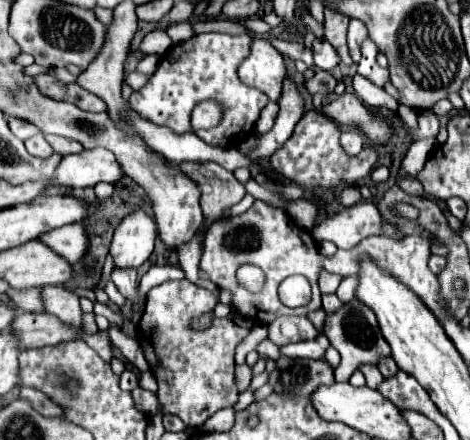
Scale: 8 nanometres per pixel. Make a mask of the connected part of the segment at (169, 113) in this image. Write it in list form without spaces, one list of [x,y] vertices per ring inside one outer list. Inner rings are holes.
[[[201,33],[185,43],[173,45],[163,55],[165,59],[161,59],[149,83],[131,93],[129,105],[133,107],[133,111],[139,113],[141,119],[169,127],[175,133],[187,133],[191,131],[193,105],[205,99],[217,99],[225,107],[221,123],[213,129],[199,129],[195,133],[199,139],[213,147],[239,147],[245,139],[255,135],[259,113],[269,103],[265,93],[245,85],[237,75],[237,67],[249,55],[251,41],[251,35],[233,37],[227,33]],[[167,57],[173,57],[173,61],[169,61]]]

